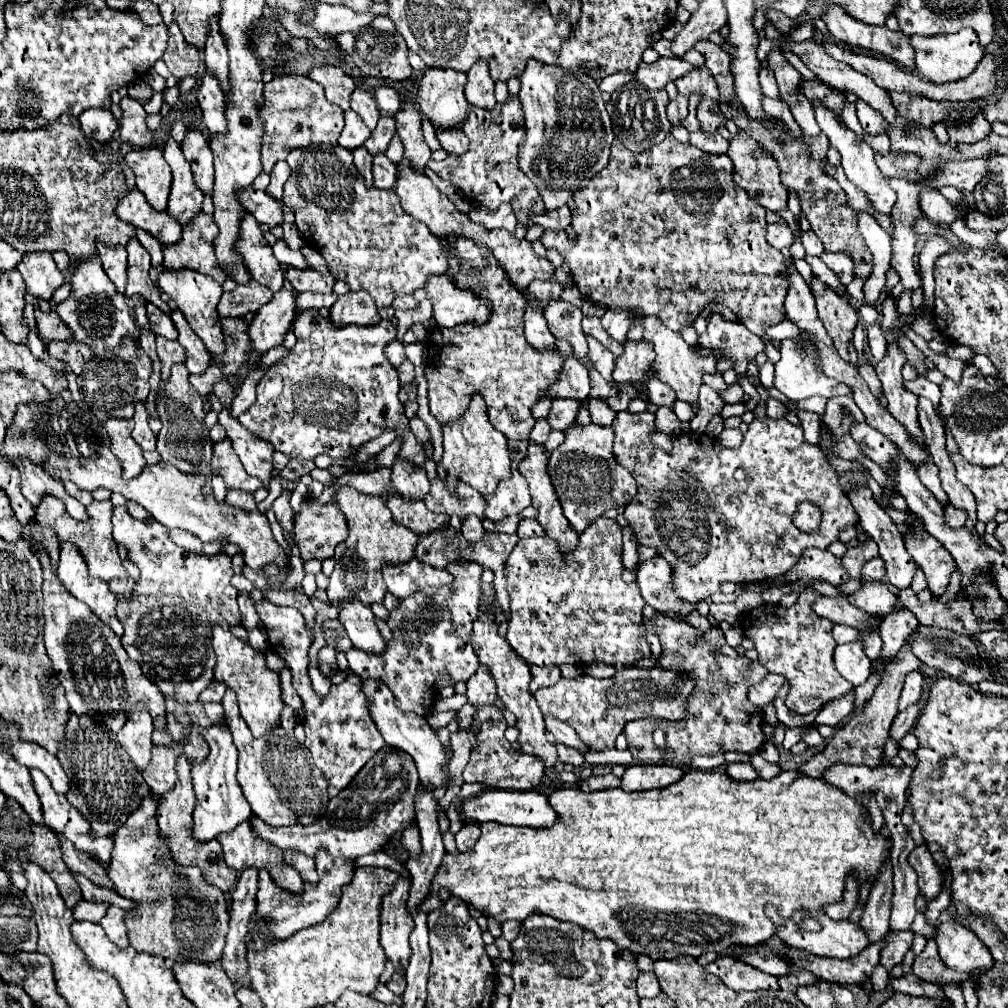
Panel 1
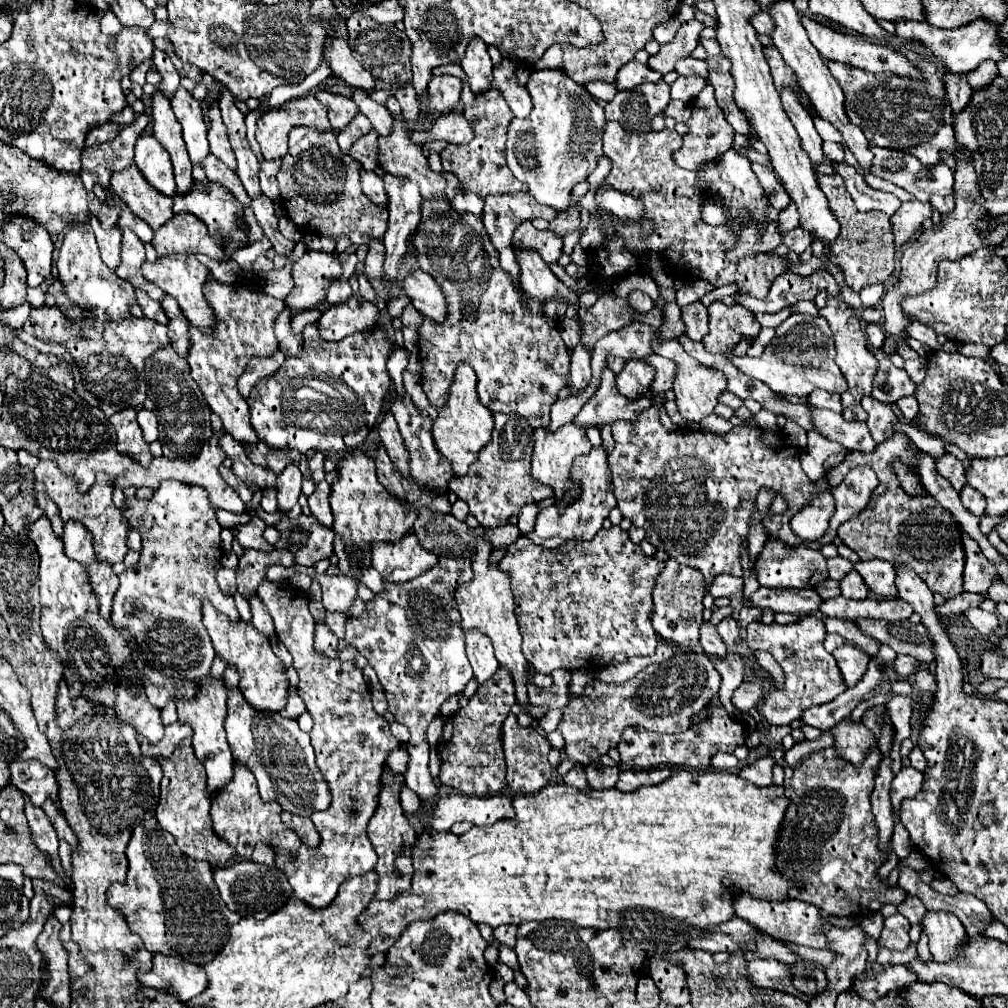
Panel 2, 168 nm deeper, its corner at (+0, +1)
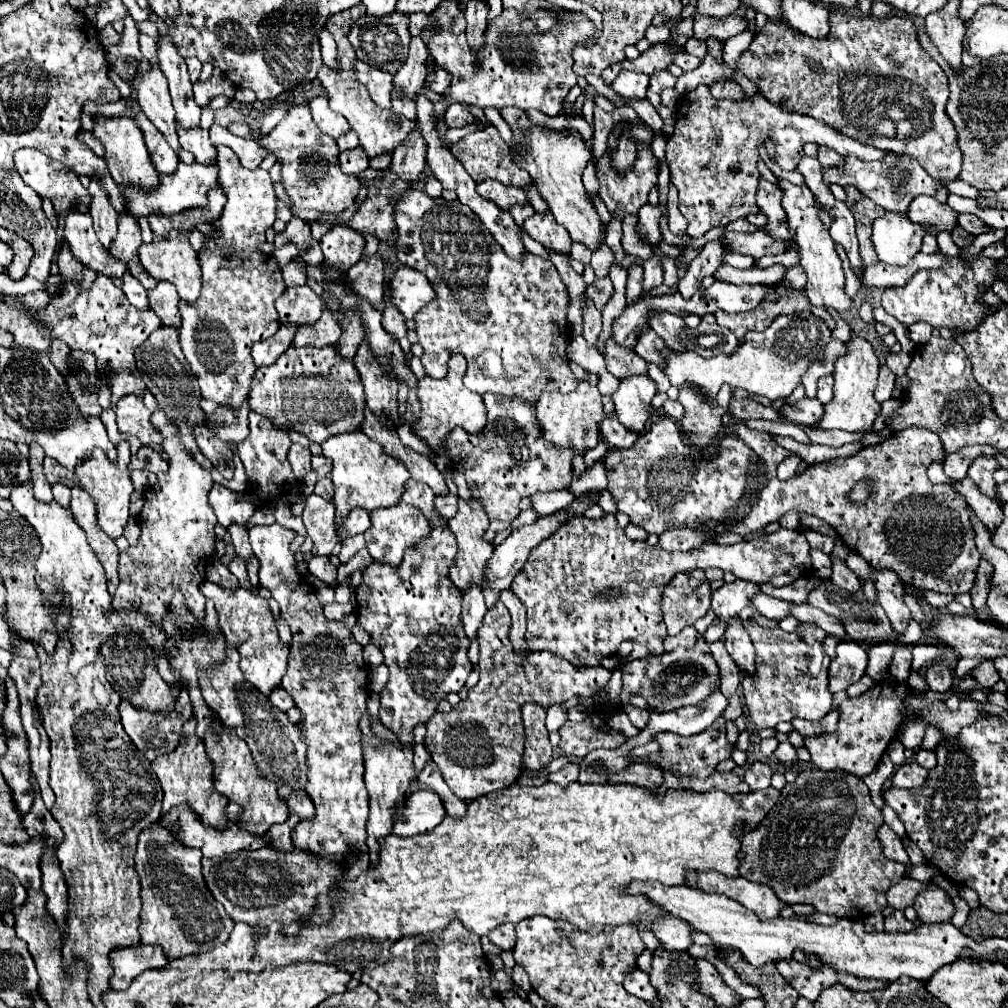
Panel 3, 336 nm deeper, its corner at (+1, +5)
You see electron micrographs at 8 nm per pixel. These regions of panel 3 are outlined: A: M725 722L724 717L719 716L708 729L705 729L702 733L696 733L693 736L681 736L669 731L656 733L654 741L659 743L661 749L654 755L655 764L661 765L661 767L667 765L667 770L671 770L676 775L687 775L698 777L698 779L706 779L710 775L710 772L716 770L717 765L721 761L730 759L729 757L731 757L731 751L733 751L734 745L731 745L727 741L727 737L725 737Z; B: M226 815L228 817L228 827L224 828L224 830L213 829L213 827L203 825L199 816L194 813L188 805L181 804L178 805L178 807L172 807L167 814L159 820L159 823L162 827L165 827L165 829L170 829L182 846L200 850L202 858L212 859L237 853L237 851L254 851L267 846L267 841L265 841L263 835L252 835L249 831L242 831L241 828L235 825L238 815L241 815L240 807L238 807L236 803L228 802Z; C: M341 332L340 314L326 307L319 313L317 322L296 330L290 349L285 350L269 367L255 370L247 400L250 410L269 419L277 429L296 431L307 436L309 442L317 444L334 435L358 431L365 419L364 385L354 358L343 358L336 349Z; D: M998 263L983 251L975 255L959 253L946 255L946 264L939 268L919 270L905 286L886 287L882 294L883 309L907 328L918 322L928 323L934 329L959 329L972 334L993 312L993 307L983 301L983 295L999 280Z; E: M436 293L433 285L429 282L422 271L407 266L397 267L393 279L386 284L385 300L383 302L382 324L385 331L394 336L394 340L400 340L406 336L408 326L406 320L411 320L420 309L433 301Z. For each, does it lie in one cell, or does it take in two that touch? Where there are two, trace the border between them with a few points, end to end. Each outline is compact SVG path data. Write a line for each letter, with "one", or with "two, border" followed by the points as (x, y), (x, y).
A: one
B: one
C: two, border (335, 345), (326, 344), (322, 347), (309, 345), (293, 346), (291, 348)
D: one
E: two, border (385, 299), (387, 298), (406, 319)

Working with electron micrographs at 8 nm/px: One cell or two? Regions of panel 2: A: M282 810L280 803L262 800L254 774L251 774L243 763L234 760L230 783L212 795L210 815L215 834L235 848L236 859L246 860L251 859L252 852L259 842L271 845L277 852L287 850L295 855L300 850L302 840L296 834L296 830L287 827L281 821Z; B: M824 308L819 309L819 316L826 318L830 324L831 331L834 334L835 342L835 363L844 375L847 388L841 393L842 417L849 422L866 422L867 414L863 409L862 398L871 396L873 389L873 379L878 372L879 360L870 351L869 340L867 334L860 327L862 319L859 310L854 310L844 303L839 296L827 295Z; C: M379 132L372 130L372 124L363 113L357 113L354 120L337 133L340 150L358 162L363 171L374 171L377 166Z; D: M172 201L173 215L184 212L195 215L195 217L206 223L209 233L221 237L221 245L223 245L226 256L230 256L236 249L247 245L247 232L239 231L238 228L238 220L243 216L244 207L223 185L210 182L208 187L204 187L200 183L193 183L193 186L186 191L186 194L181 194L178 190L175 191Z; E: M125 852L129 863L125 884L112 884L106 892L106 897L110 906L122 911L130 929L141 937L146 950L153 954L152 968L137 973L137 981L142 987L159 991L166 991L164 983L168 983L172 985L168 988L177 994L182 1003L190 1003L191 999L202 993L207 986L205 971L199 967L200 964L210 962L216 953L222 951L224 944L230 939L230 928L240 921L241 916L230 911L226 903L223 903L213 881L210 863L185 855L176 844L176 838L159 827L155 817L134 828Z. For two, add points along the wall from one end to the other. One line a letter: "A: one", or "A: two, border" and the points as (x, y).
A: one
B: one
C: two, border (371, 130), (363, 135), (347, 151), (348, 153)
D: one
E: two, border (153, 954), (171, 954), (199, 965)

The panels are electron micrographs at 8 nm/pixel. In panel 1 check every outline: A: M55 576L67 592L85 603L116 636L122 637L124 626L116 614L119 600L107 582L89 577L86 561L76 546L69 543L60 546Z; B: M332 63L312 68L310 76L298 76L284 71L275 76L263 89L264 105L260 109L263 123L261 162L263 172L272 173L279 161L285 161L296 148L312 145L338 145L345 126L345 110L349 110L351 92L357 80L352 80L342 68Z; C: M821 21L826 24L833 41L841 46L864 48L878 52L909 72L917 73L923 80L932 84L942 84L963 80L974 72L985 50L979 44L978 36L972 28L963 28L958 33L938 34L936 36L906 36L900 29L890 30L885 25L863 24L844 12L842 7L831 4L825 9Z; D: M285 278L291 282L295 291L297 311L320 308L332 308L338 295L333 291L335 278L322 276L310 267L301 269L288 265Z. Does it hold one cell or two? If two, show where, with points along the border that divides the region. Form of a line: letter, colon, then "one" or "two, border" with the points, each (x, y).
A: one
B: two, border (309, 76), (322, 89), (324, 96), (344, 111)
C: two, border (909, 37), (909, 43), (914, 51), (916, 71)
D: two, border (332, 291), (313, 292), (305, 290), (295, 293)

